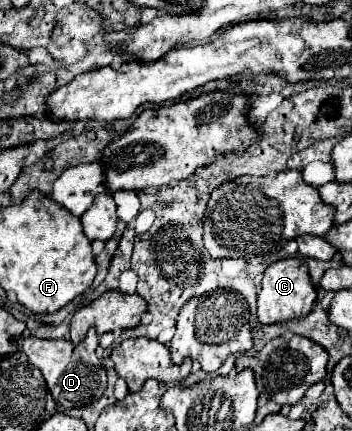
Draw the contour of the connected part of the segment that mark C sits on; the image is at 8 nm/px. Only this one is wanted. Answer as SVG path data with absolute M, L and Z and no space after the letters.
M287 258L271 264L261 282L261 292L257 298L257 320L261 324L279 324L295 318L303 318L311 312L313 302L317 300L317 286L309 278L307 264L297 258Z

